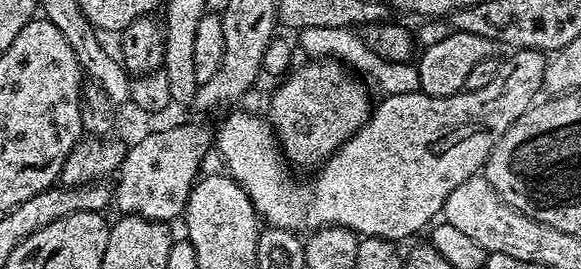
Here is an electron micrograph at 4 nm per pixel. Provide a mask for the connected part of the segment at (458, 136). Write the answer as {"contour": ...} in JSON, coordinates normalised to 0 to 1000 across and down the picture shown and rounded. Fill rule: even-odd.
{"contour":[[[888,182],[878,204],[881,212],[864,216],[859,227],[855,279],[849,279],[849,297],[835,323],[804,331],[802,338],[792,338],[771,361],[731,353],[726,338],[692,346],[690,353],[676,353],[675,361],[661,357],[657,364],[659,379],[654,390],[651,379],[640,401],[639,439],[566,595],[547,617],[546,639],[540,647],[544,658],[537,673],[522,673],[516,688],[501,662],[499,636],[503,639],[503,632],[497,625],[496,602],[487,580],[485,554],[480,550],[480,532],[473,517],[473,491],[466,483],[466,454],[460,446],[458,431],[446,424],[444,435],[439,420],[398,420],[386,442],[377,494],[373,480],[367,524],[373,554],[377,539],[377,569],[384,580],[386,606],[391,610],[387,617],[389,639],[425,714],[429,740],[435,755],[439,788],[446,796],[448,810],[461,840],[475,836],[485,851],[506,851],[509,859],[523,859],[522,851],[528,851],[527,859],[540,859],[556,848],[558,836],[585,836],[596,851],[606,851],[609,866],[620,870],[625,881],[659,881],[664,896],[692,903],[699,881],[707,881],[713,866],[725,862],[728,848],[733,855],[761,796],[762,758],[769,729],[785,695],[793,695],[793,680],[800,680],[800,665],[819,654],[836,617],[842,576],[849,561],[849,546],[862,517],[862,502],[869,502],[869,487],[876,487],[880,461],[897,428],[904,428],[904,413],[923,387],[924,364],[929,357],[926,346],[931,346],[938,249],[941,245],[936,201],[929,197],[924,182]]]}

